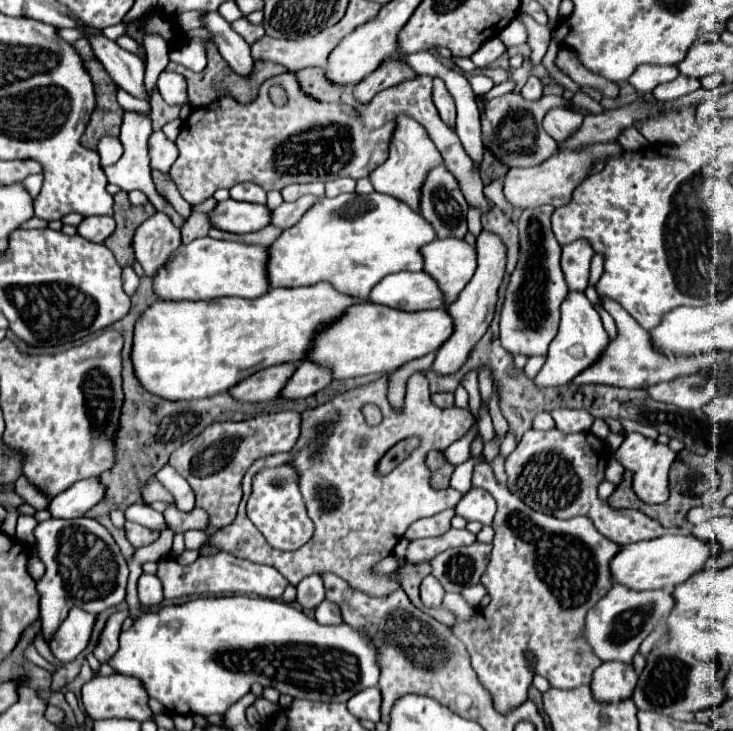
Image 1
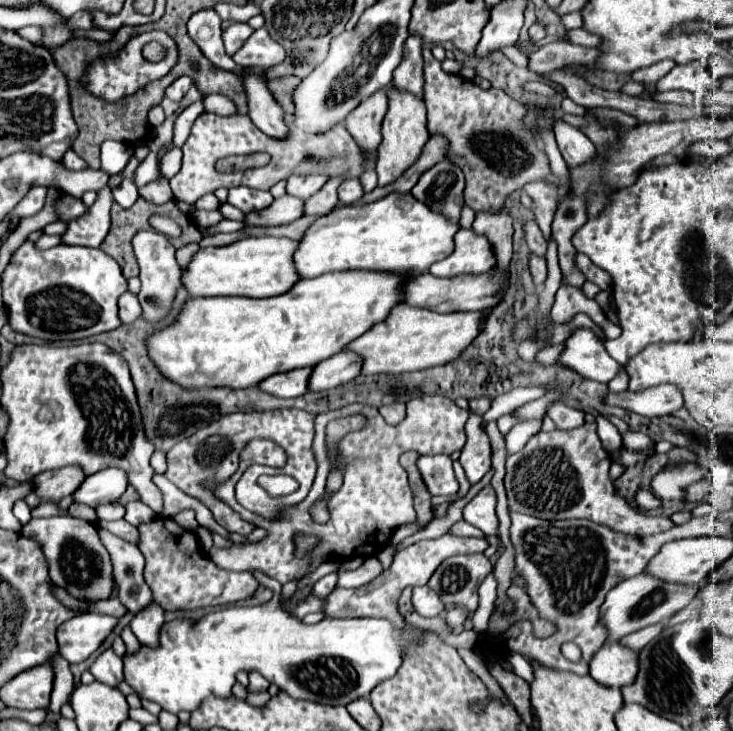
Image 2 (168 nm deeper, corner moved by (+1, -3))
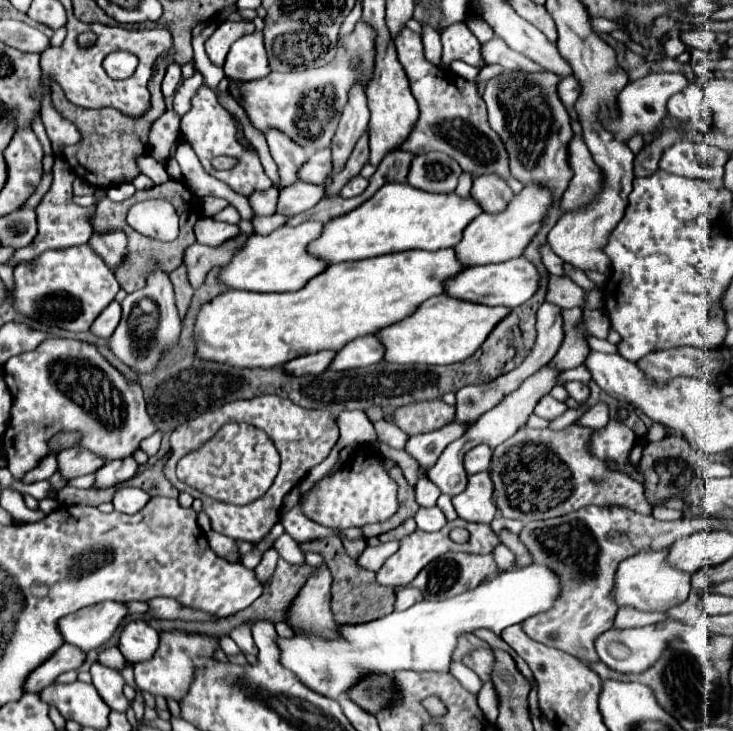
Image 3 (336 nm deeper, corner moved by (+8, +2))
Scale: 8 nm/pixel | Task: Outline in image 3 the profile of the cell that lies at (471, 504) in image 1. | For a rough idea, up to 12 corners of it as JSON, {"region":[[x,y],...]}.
{"region":[[486,471],[469,475],[453,497],[457,515],[491,523],[497,509]]}

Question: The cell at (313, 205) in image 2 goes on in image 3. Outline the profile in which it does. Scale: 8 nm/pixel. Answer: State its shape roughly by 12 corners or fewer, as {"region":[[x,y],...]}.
{"region":[[365,83],[349,89],[331,145],[333,173],[367,131]]}

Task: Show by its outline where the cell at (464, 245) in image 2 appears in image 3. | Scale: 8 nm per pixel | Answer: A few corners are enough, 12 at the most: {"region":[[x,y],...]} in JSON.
{"region":[[527,183],[501,213],[481,213],[455,247],[467,265],[521,257],[555,203]]}

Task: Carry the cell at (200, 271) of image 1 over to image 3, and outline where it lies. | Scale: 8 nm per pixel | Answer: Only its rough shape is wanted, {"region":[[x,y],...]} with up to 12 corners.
{"region":[[321,223],[249,237],[231,289],[297,291],[327,269],[307,251]]}

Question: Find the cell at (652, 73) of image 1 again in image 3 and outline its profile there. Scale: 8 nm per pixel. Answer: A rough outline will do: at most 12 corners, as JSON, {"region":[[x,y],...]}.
{"region":[[665,41],[665,53],[669,59],[679,57],[687,51],[683,41]]}

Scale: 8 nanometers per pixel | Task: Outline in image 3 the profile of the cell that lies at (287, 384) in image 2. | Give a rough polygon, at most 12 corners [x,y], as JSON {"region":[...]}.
{"region":[[317,351],[283,367],[289,373],[323,373],[337,351]]}

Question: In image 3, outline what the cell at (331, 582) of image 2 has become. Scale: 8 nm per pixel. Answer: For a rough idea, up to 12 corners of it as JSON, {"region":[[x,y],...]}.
{"region":[[287,533],[272,547],[289,563],[306,564],[301,548]]}

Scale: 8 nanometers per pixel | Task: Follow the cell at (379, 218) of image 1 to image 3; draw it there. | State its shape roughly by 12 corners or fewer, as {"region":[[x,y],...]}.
{"region":[[385,183],[309,251],[341,263],[455,247],[473,197]]}

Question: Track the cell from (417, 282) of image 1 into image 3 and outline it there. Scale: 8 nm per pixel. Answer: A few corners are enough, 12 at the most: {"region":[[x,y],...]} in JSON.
{"region":[[529,259],[463,269],[445,295],[519,307],[541,275]]}

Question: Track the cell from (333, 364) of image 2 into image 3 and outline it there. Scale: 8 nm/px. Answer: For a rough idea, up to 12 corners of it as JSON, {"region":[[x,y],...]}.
{"region":[[377,335],[347,343],[329,369],[373,365],[385,355]]}

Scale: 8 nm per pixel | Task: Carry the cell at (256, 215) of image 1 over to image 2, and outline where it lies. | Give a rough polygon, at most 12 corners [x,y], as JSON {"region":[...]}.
{"region":[[284,194],[246,212],[246,226],[282,226],[300,218],[300,198]]}

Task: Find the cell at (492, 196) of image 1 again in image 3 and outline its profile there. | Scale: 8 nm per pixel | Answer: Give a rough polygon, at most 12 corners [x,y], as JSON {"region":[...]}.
{"region":[[541,247],[543,263],[551,275],[565,275],[563,261],[549,249]]}

